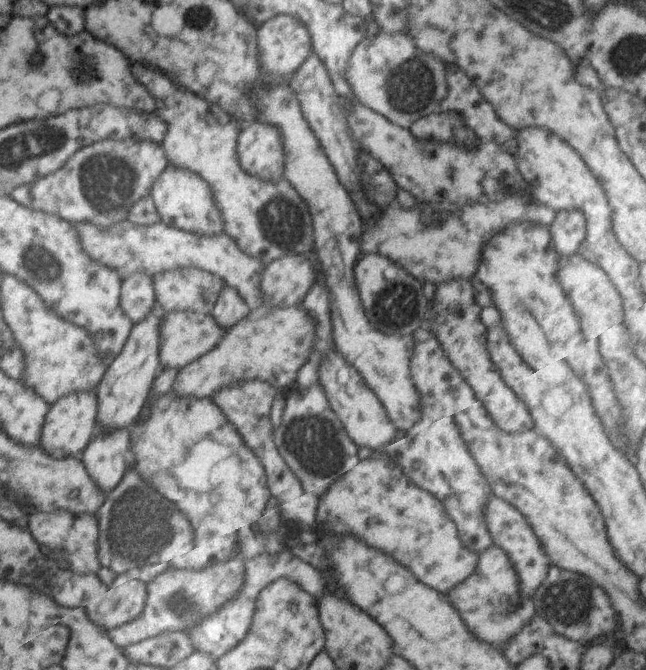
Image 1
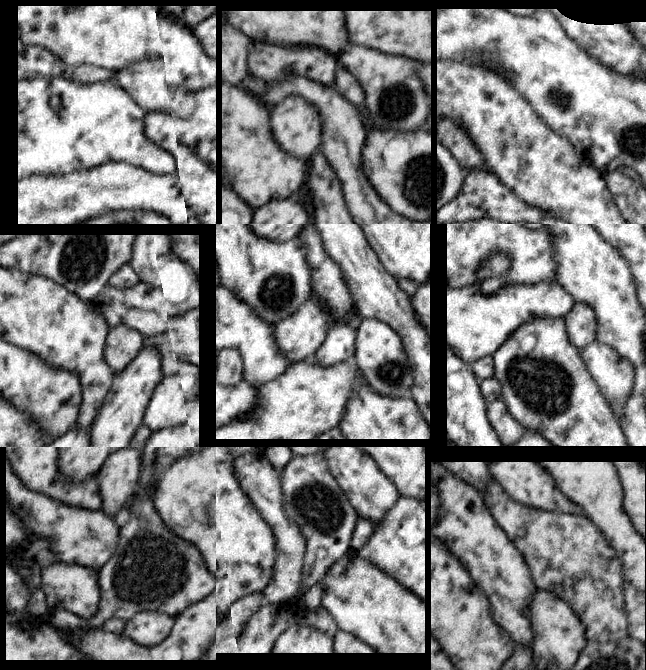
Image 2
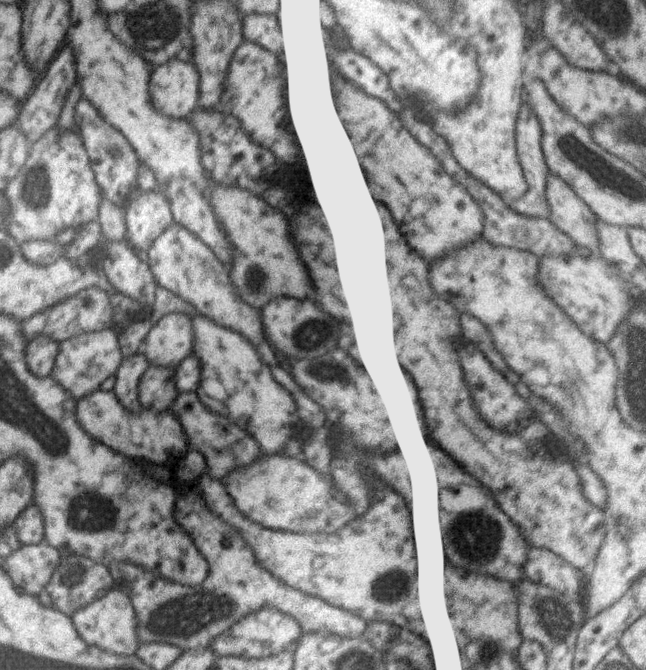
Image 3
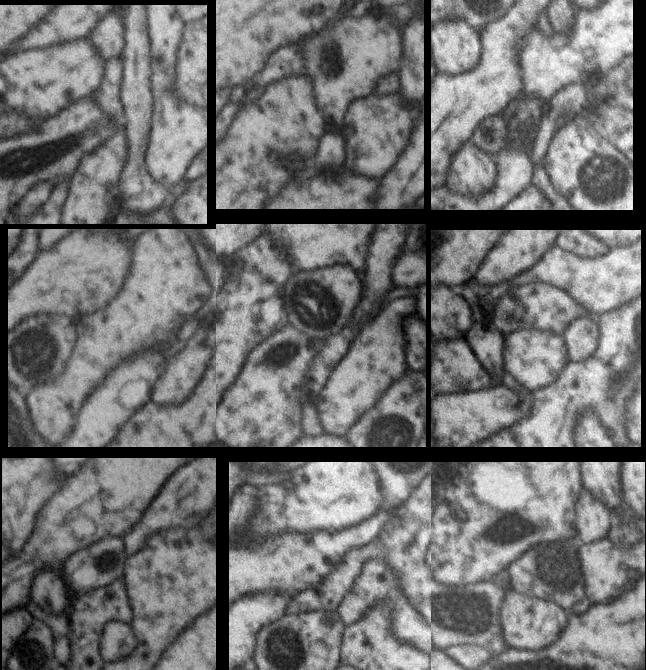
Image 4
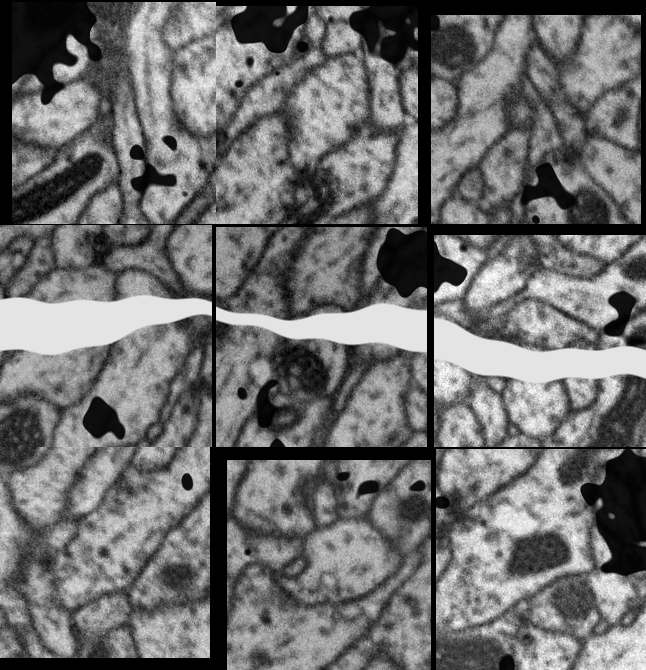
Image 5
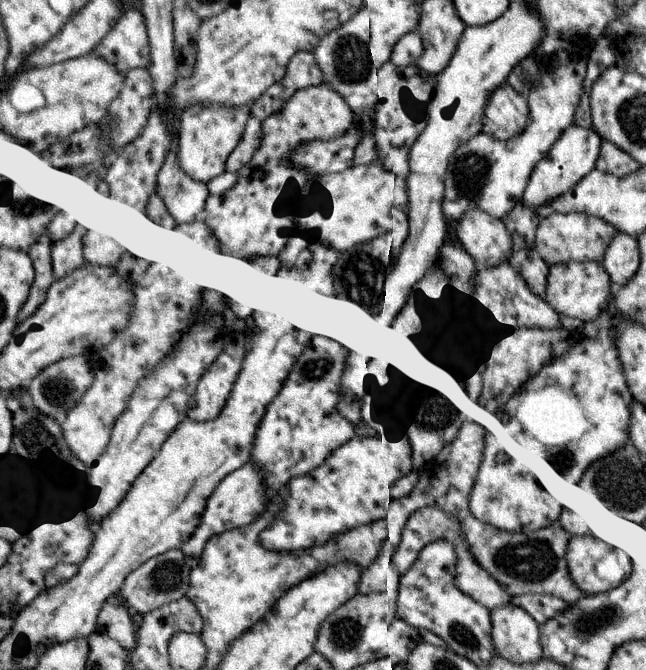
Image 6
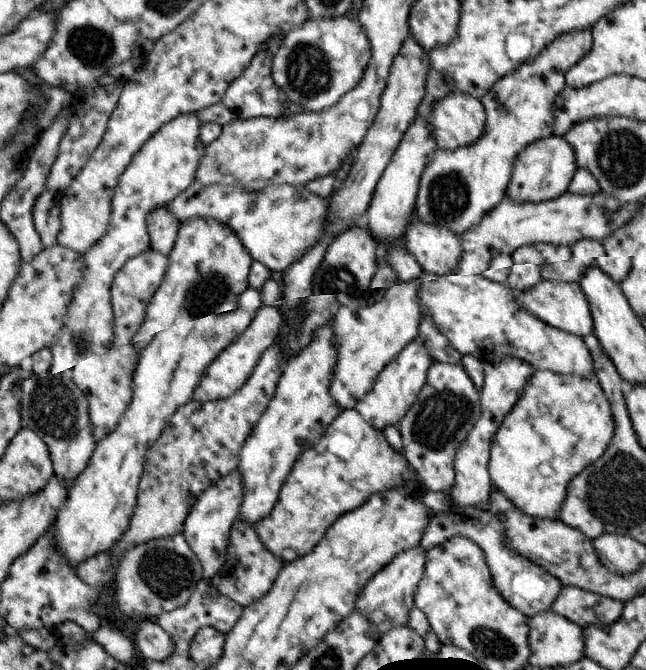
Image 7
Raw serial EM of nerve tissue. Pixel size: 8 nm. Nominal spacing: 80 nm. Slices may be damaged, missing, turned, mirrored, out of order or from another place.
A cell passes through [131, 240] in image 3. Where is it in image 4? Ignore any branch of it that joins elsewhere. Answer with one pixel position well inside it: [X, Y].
[471, 173]

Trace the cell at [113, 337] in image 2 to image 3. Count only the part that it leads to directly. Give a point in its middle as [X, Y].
[42, 353]

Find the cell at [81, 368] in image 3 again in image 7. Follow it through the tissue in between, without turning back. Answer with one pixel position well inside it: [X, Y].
[563, 305]

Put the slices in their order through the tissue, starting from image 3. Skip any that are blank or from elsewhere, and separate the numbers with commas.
3, 5, 4, 6, 1, 7, 2

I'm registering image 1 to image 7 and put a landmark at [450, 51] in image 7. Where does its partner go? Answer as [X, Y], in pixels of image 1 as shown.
[274, 74]

